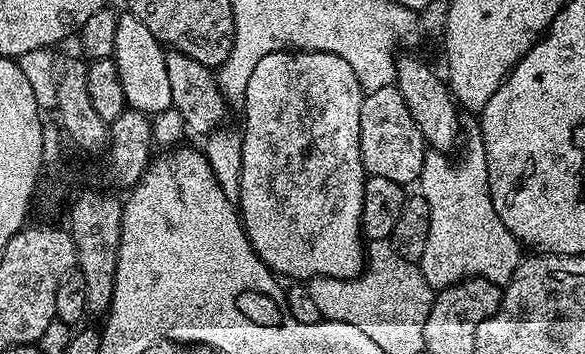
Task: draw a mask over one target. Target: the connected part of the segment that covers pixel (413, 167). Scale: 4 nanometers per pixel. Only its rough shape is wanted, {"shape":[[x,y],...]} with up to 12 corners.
{"shape":[[395,84],[367,94],[365,174],[419,182],[426,142]]}

